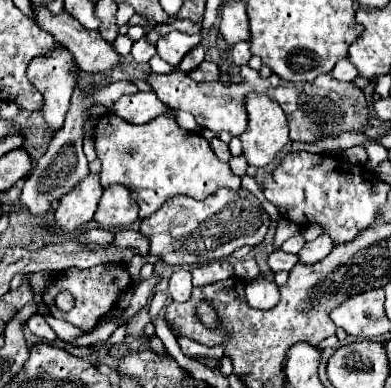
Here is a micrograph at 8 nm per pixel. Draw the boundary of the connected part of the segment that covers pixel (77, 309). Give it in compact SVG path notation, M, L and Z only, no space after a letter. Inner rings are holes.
M99 265L99 267L91 267L91 269L77 269L77 267L71 267L67 271L63 271L63 279L57 281L53 287L49 287L43 295L43 301L47 303L49 311L53 317L57 319L63 319L63 321L69 321L71 325L83 329L83 331L89 331L97 325L97 321L117 303L117 297L119 293L131 285L131 277L127 273L127 265ZM61 291L69 291L75 299L75 305L71 311L61 311L57 305L55 305L55 297L61 293Z

